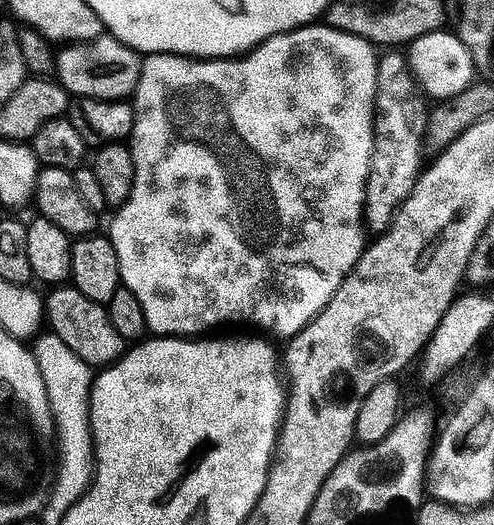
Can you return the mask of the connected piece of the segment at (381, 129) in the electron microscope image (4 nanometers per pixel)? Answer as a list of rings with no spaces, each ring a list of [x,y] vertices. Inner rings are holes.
[[[391,50],[384,53],[378,61],[376,114],[374,116],[374,135],[371,174],[368,178],[368,198],[365,204],[365,220],[368,229],[375,234],[388,231],[398,210],[414,190],[425,164],[424,137],[429,124],[429,105],[419,84],[409,69],[404,53]]]

